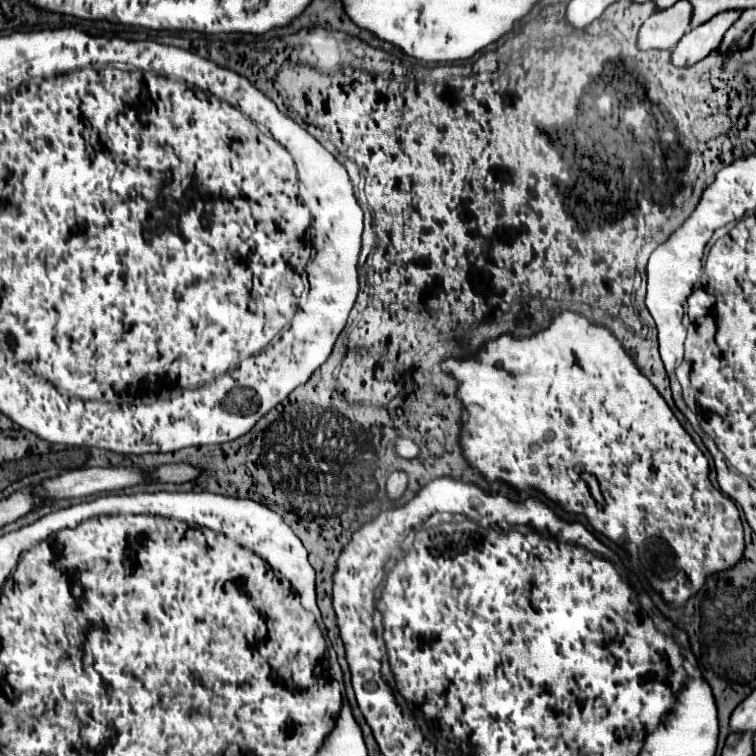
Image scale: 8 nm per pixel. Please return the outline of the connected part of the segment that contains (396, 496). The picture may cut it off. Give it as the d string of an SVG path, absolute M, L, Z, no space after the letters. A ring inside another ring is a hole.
M394 472L394 474L390 474L390 478L388 478L388 482L386 482L386 496L390 498L390 500L400 500L400 496L404 494L404 490L406 490L406 482L408 482L408 478L406 478L406 474L404 472Z

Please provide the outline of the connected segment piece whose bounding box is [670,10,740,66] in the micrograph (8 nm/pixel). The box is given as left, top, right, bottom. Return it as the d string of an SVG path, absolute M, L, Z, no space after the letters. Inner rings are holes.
M728 10L684 34L674 48L670 62L674 66L692 66L706 58L712 50L718 48L724 32L732 26L732 22L736 22L738 16L740 16L738 10Z

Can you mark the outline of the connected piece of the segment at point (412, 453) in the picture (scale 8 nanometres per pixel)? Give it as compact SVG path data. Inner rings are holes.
M398 438L398 440L394 442L394 452L396 452L400 458L416 458L416 456L418 456L418 446L416 446L412 440Z

